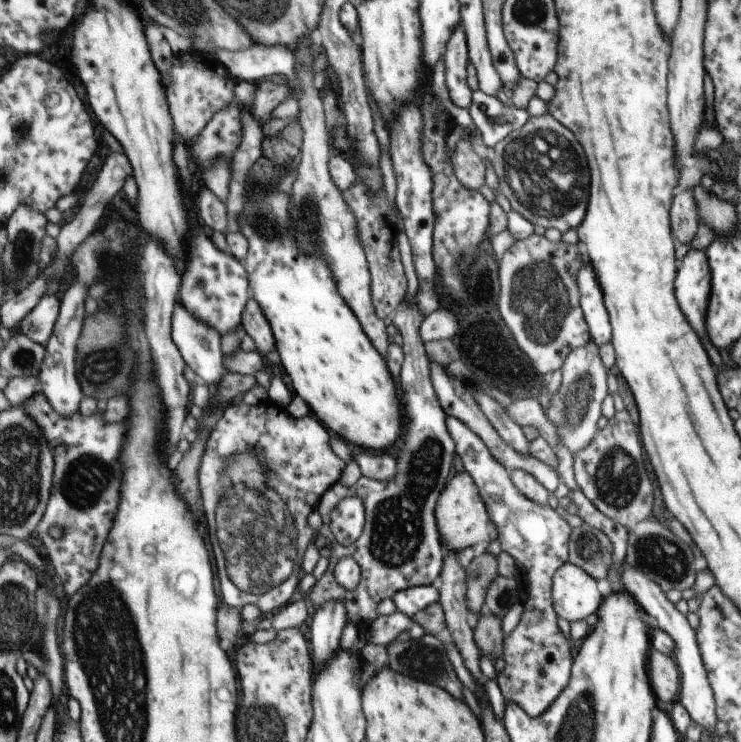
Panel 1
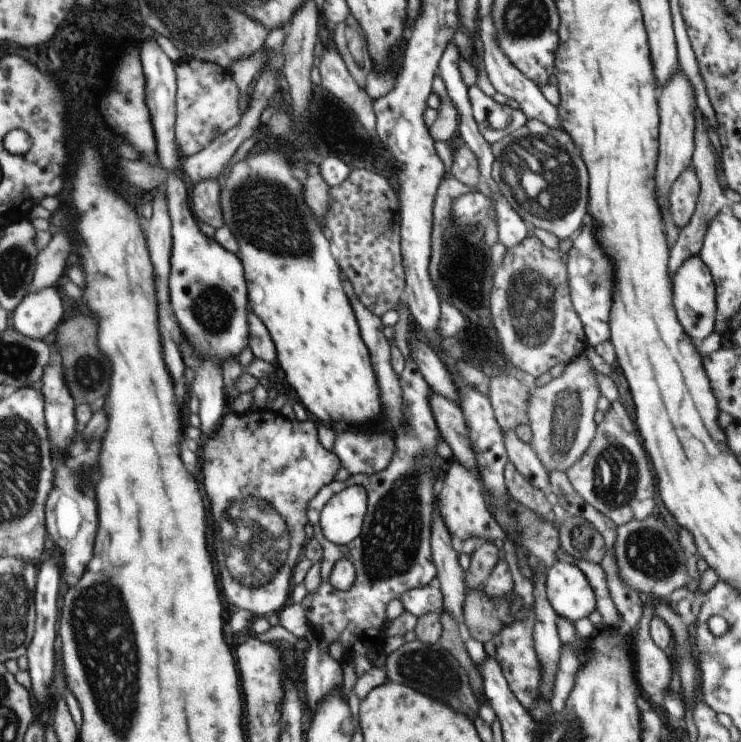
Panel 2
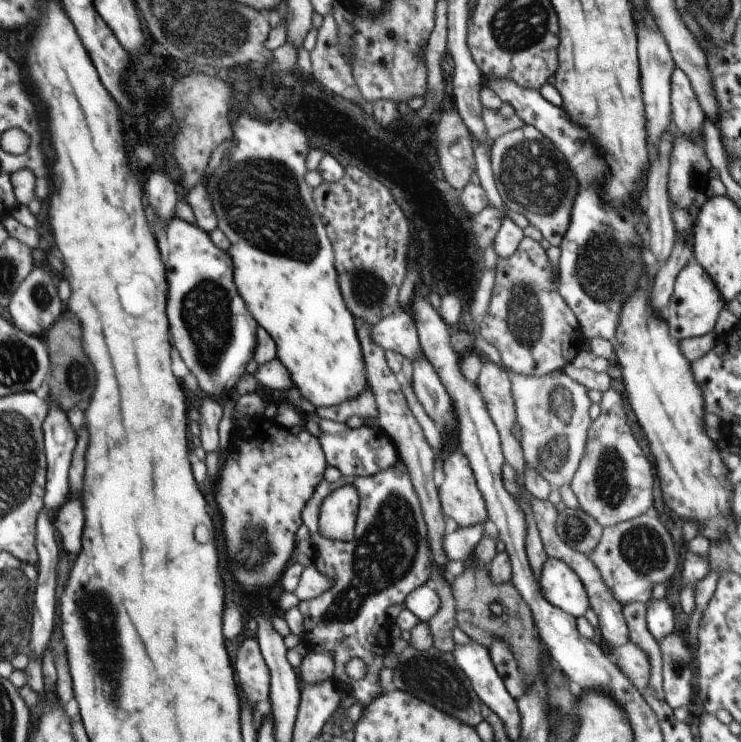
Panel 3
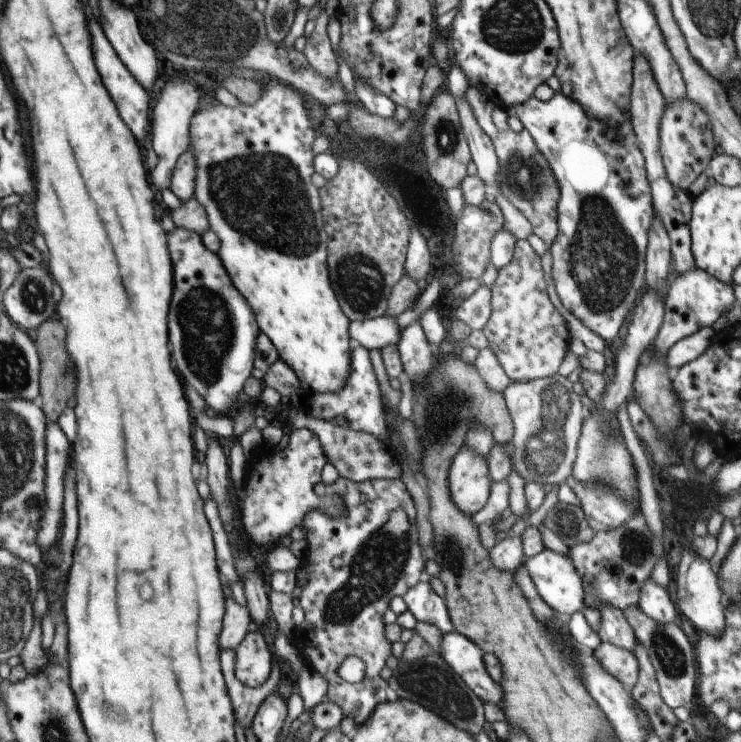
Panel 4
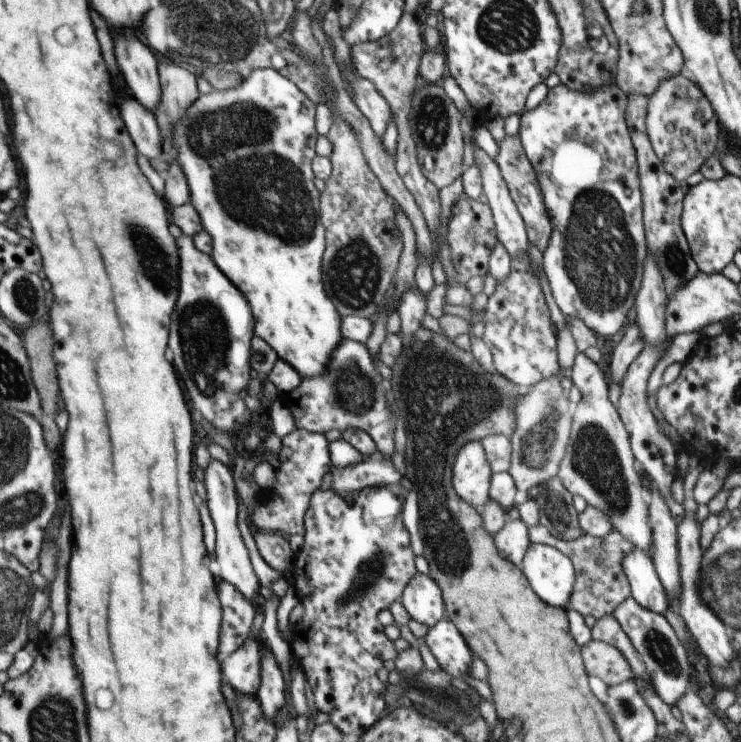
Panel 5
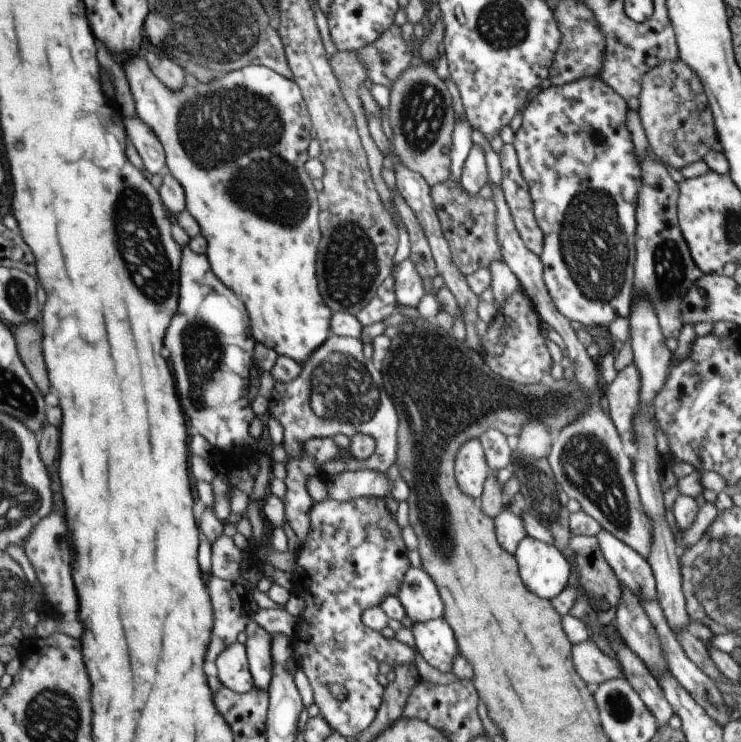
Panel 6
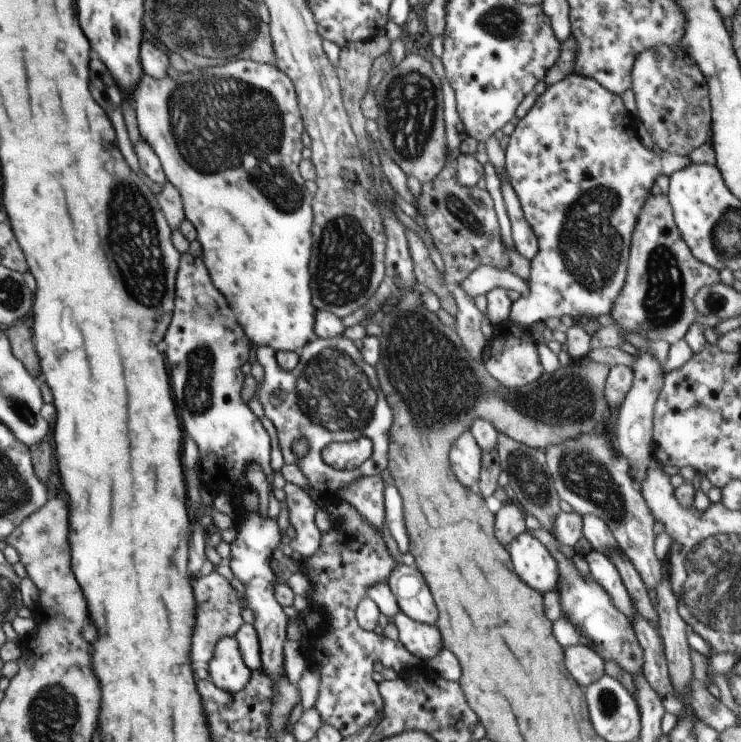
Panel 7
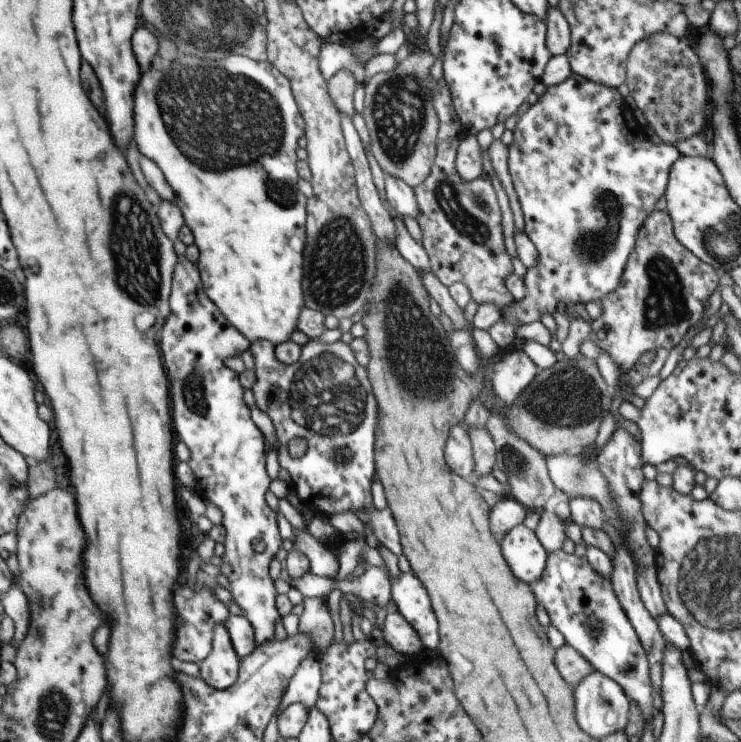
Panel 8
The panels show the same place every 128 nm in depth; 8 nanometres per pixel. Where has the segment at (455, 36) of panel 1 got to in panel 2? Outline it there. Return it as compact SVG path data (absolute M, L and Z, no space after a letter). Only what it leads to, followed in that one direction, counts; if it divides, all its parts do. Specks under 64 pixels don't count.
M451 42L442 53L438 73L443 78L446 92L448 92L450 100L452 100L452 104L454 104L454 108L456 108L457 113L459 114L458 132L461 136L460 140L463 144L469 146L470 150L472 150L472 152L476 155L480 178L484 180L484 184L488 184L488 188L490 188L490 192L492 192L492 200L494 200L494 208L496 208L496 217L498 218L499 241L502 242L507 249L514 248L514 246L520 244L520 242L522 242L522 240L530 234L529 227L528 224L522 220L522 217L518 214L518 212L516 212L516 210L508 204L508 200L504 198L504 195L498 188L498 184L496 184L496 181L494 180L492 174L492 171L494 170L494 153L491 144L488 144L484 136L482 136L482 133L480 132L473 116L468 94L468 86L466 86L463 82L460 70L458 68L460 58L462 58L462 56L460 56L460 52L458 52L458 46L454 46L454 42Z

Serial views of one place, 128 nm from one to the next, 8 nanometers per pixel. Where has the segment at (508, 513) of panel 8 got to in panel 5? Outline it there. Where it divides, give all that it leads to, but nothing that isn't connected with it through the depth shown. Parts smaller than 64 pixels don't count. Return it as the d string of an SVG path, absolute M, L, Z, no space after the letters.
M508 517L506 524L494 537L498 552L504 560L510 560L516 564L516 568L522 572L524 554L530 546L529 527L520 518Z

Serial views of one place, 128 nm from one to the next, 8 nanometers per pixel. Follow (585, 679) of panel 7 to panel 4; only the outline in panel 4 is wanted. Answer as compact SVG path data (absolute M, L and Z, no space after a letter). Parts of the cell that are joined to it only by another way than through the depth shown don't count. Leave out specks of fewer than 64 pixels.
M602 643L591 651L594 658L602 664L602 668L618 678L626 690L636 686L639 677L639 662L632 650L626 650L610 643Z

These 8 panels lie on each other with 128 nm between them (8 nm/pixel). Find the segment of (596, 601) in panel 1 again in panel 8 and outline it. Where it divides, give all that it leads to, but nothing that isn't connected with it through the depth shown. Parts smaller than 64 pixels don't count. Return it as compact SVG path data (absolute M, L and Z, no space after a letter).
M524 523L514 526L500 542L502 556L514 576L522 582L536 582L546 568L547 552L534 531Z

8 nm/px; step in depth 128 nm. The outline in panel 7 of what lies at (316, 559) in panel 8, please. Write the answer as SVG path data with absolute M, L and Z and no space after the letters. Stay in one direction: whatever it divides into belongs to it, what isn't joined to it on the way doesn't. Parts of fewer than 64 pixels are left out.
M286 483L283 487L286 493L286 504L289 510L291 524L291 547L303 557L312 556L320 548L321 532L316 527L315 514L319 503L294 483Z

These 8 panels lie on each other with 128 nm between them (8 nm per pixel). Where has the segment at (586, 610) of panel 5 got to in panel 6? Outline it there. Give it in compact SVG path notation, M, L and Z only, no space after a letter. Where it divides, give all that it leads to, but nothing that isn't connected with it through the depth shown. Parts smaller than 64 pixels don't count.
M574 536L562 552L566 561L570 562L571 568L579 575L579 584L581 586L578 589L570 587L569 585L566 586L563 592L560 592L558 596L549 601L553 610L556 610L560 616L566 615L570 608L572 608L576 598L582 595L582 592L586 594L590 605L593 606L601 616L603 614L599 611L598 605L601 598L605 598L606 602L614 609L621 596L619 588L620 582L614 575L614 572L610 569L610 566L606 563L603 555L600 553L597 539L588 536Z

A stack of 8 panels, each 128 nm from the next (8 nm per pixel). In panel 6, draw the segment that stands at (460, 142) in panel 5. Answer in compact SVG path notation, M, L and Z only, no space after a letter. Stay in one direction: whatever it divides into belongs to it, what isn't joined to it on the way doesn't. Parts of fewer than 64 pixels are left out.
M428 62L413 64L396 78L390 90L388 118L394 138L394 154L409 170L420 174L432 187L450 178L451 137L455 124L454 104L450 92L435 68Z

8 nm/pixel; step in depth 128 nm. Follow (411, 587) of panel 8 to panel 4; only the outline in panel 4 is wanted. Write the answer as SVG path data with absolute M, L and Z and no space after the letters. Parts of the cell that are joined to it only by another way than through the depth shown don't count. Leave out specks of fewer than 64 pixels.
M427 578L412 586L403 596L407 609L417 621L438 626L443 633L456 632L450 620L445 600L434 592Z

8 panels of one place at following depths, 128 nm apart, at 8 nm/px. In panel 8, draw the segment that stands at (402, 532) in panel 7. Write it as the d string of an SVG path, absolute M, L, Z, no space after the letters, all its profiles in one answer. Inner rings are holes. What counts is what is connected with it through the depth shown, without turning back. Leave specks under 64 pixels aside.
M318 338L310 339L301 347L300 358L291 365L280 362L275 355L275 346L267 340L251 342L251 352L255 360L256 382L252 386L255 402L260 410L268 414L274 424L279 441L278 462L281 468L292 476L290 491L296 492L304 507L328 517L340 512L354 512L364 524L368 524L378 536L381 546L386 546L394 554L402 554L400 536L396 522L388 508L376 510L370 500L370 486L374 478L374 424L376 424L376 404L366 380L366 370L356 362L352 350L343 341L324 344ZM294 438L306 440L306 454L302 458L292 458L288 444ZM350 450L352 458L346 462L336 462L336 452Z

